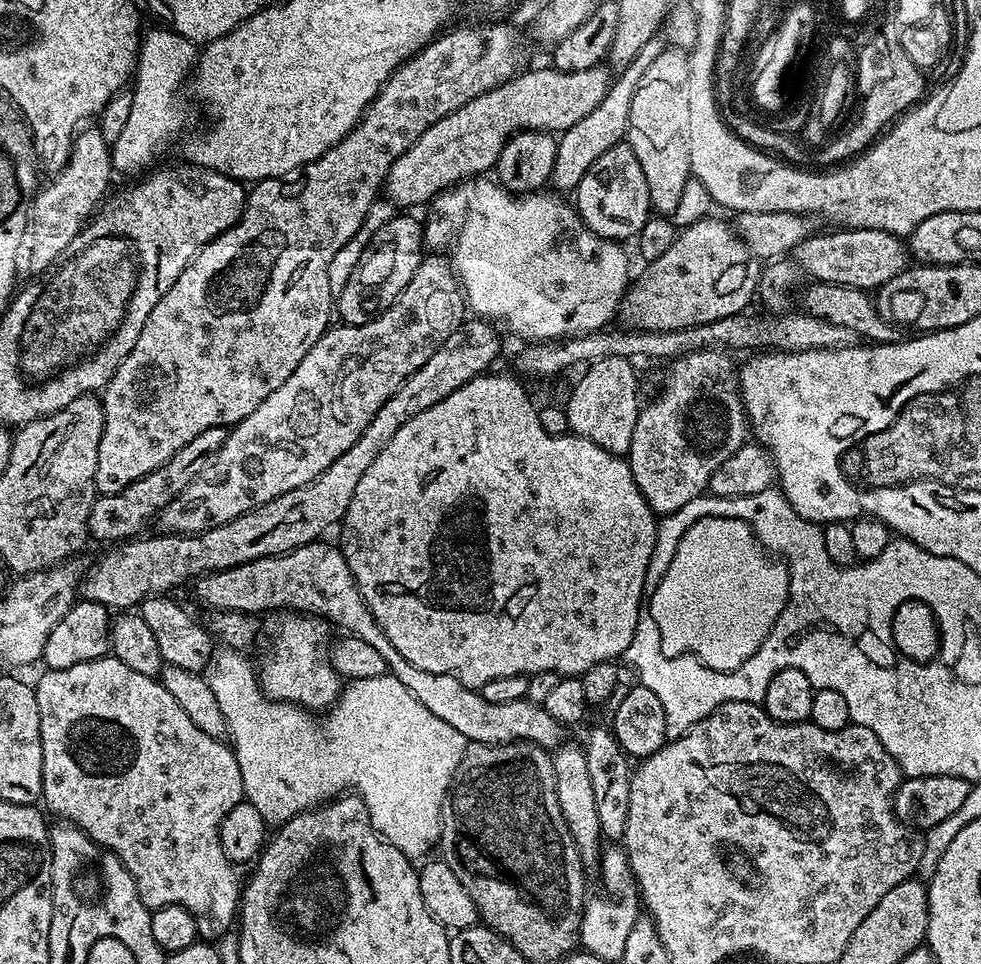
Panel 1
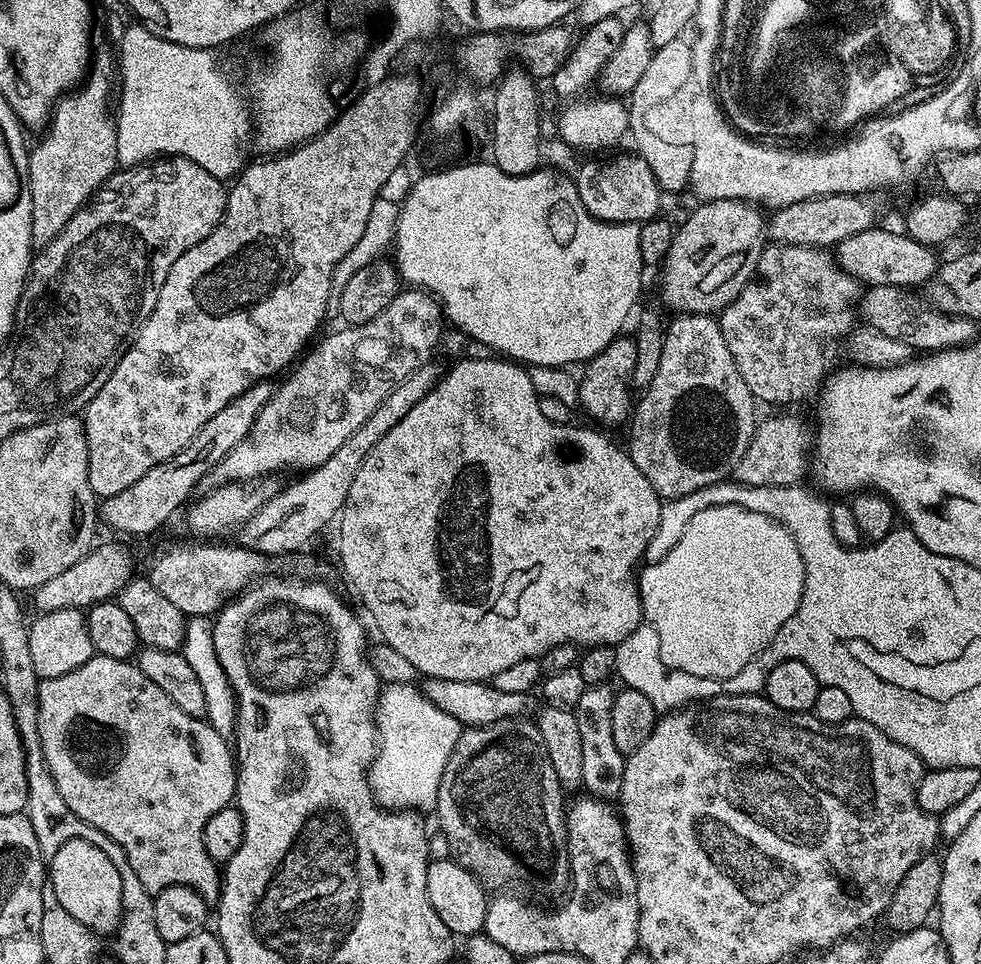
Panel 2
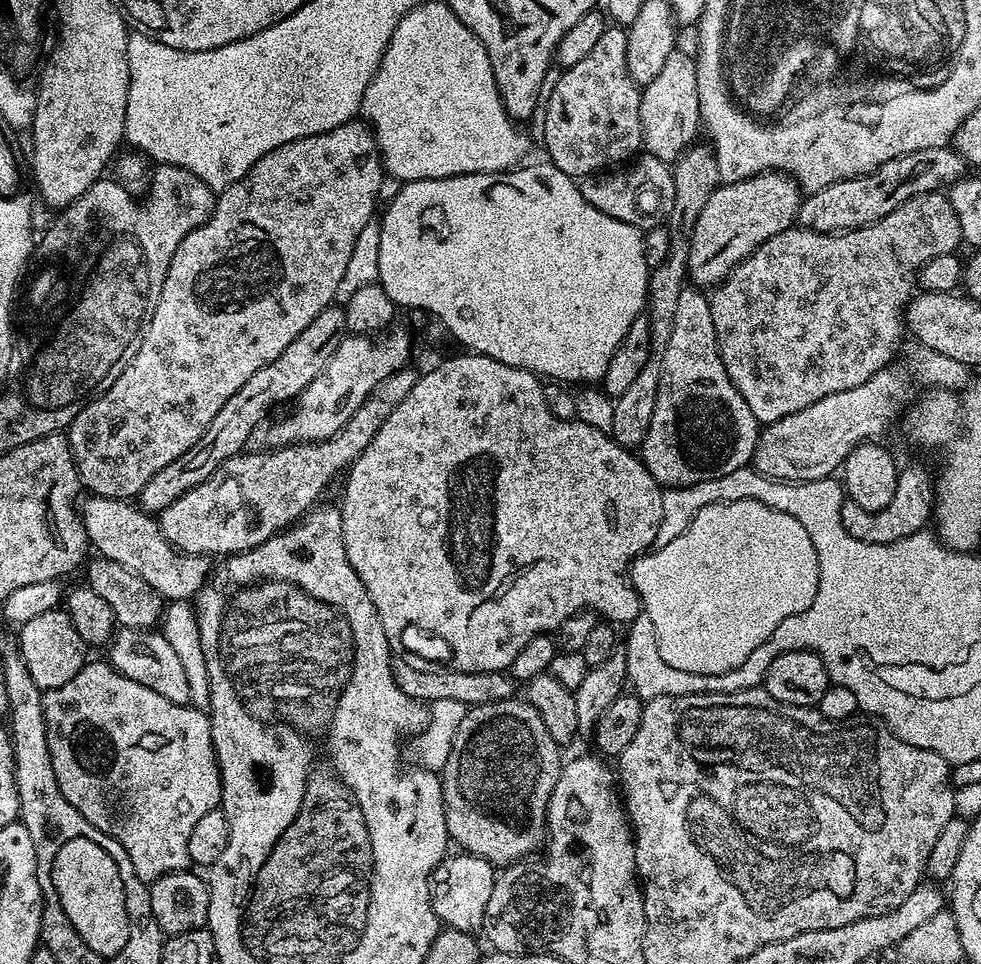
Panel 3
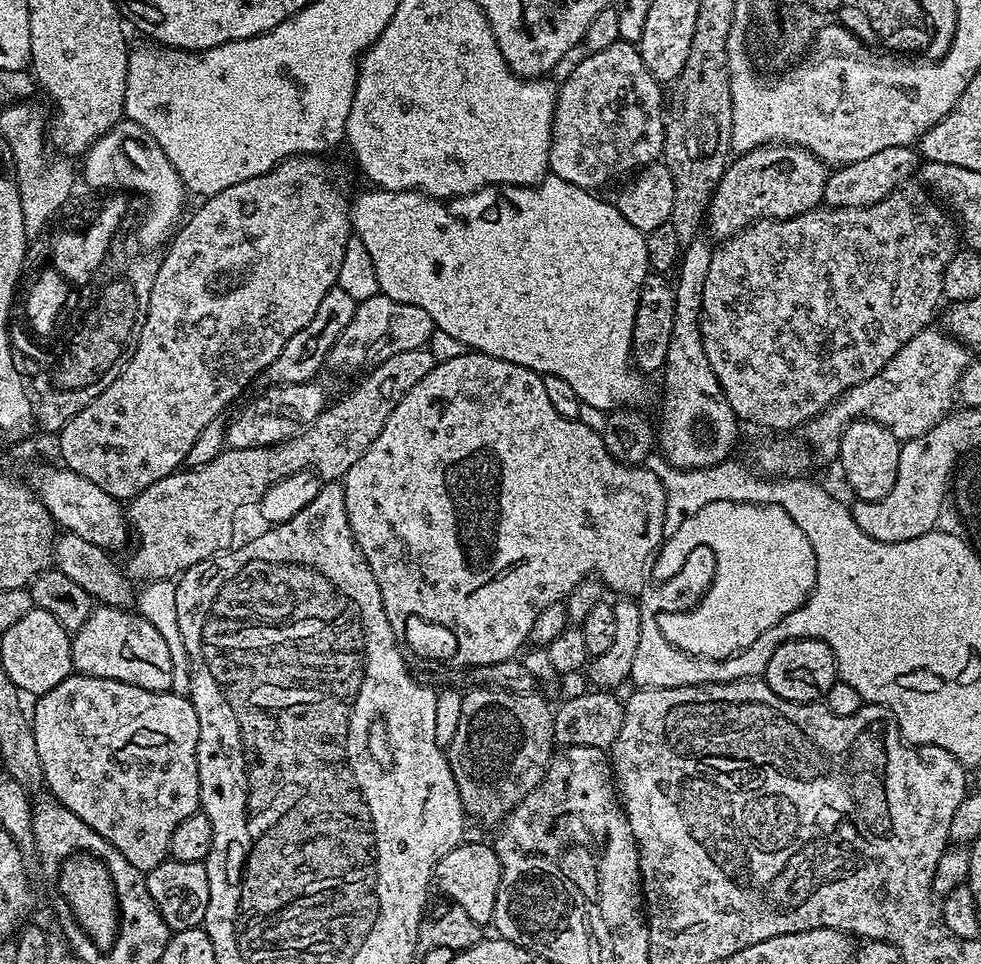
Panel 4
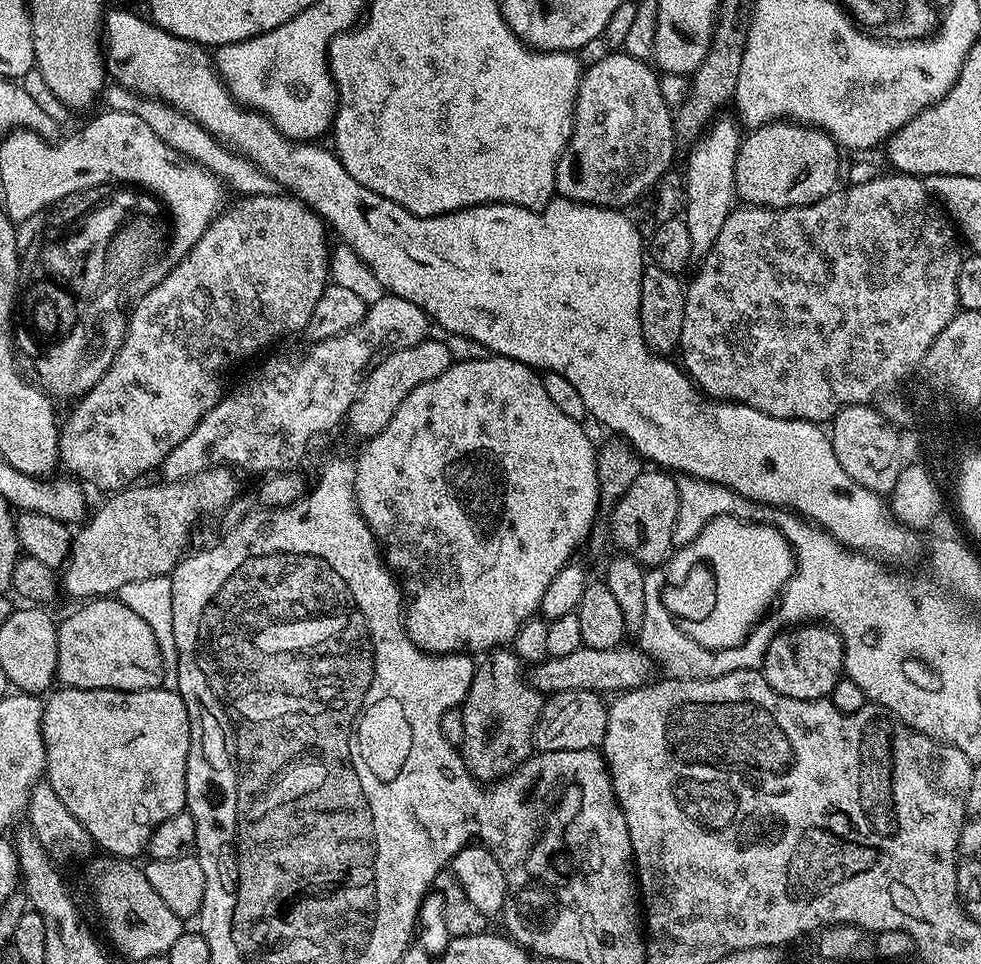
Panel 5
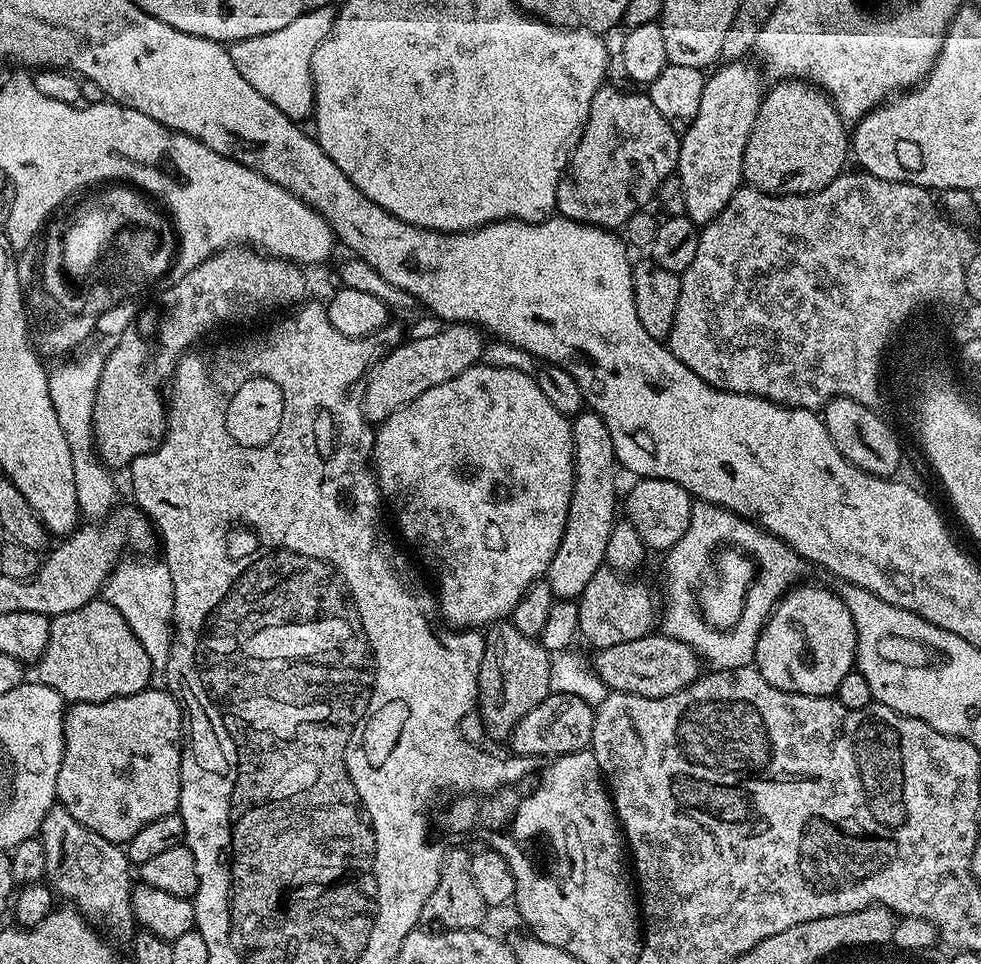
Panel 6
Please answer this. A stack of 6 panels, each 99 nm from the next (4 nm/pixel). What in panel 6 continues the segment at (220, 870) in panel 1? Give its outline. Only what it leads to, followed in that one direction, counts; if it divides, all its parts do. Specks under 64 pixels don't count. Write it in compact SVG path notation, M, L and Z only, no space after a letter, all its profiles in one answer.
M149 686L140 693L130 694L129 696L115 697L112 700L100 701L100 702L86 702L85 704L73 703L71 707L64 713L64 757L62 758L62 766L58 770L58 786L56 787L56 799L58 804L69 811L84 827L89 827L93 832L100 834L102 837L109 839L110 842L118 845L127 845L130 838L134 838L134 834L138 834L138 830L142 830L142 826L150 826L150 822L154 822L154 818L162 818L163 816L173 815L180 807L180 757L182 755L182 740L180 744L180 732L185 731L186 728L186 716L182 711L182 705L173 693L167 690L161 690L159 692L156 686Z

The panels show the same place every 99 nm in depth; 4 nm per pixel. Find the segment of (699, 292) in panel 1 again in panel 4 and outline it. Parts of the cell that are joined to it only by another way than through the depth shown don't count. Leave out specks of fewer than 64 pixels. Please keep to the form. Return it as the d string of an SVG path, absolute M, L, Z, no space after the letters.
M763 144L749 152L741 152L729 163L718 186L712 191L712 201L706 211L706 228L723 242L729 236L749 228L758 220L789 220L803 212L811 212L824 199L824 187L828 181L829 169L814 154L804 148L787 144Z

